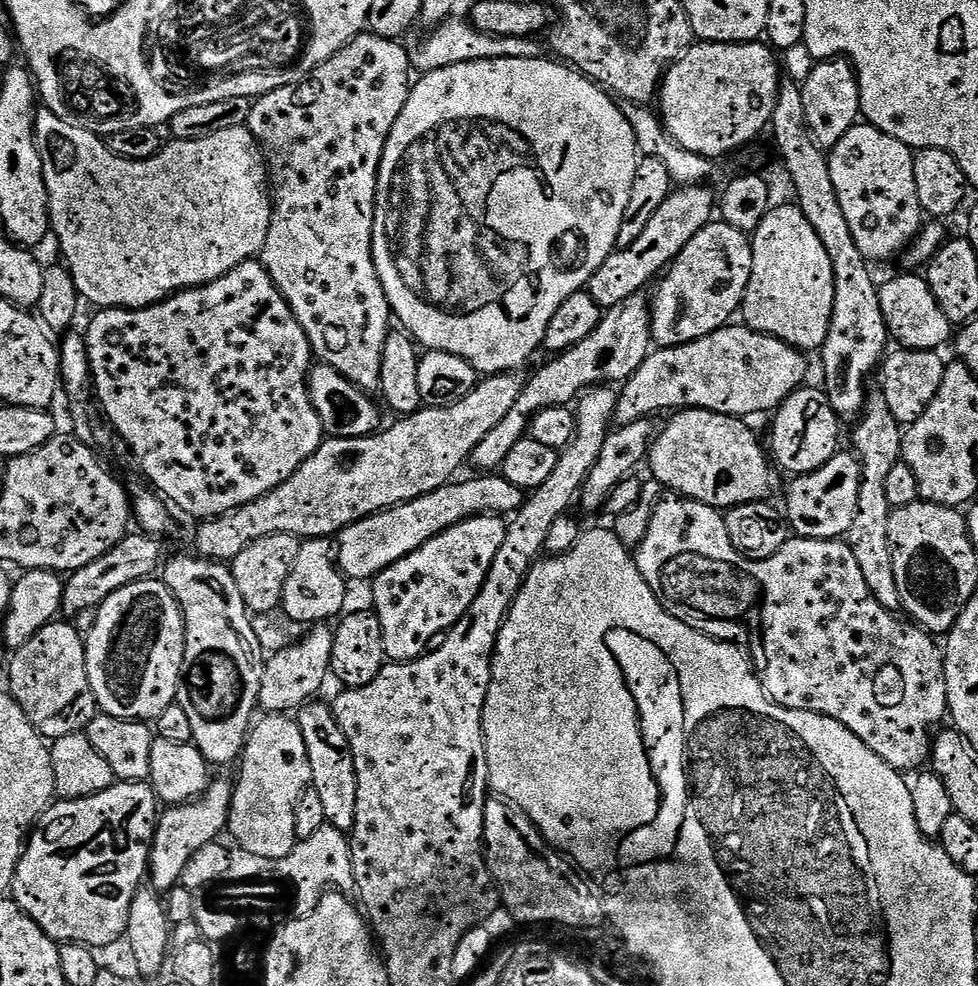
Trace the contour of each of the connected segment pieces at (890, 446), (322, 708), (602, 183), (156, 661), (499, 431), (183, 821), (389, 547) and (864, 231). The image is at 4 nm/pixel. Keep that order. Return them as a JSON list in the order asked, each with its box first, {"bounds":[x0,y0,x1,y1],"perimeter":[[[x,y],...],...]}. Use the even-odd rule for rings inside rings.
[{"bounds":[846,390,902,610],"perimeter":[[[878,390],[869,391],[864,411],[855,424],[851,447],[860,462],[860,493],[858,514],[854,514],[846,543],[862,570],[862,578],[866,578],[866,586],[870,586],[884,608],[896,610],[900,608],[900,595],[894,578],[894,558],[890,554],[890,514],[893,508],[886,502],[886,477],[902,460],[902,426],[894,414],[890,414],[890,406],[886,406],[886,398]]]},{"bounds":[294,702,358,834],"perimeter":[[[307,702],[295,709],[294,719],[302,732],[302,742],[306,744],[306,754],[310,760],[310,786],[318,790],[318,798],[322,801],[325,821],[345,834],[351,833],[354,814],[356,813],[356,798],[358,782],[352,761],[352,752],[348,749],[348,739],[338,726],[331,707],[327,703],[314,704]]]},{"bounds":[372,58,638,374],"perimeter":[[[498,58],[497,60],[471,60],[465,64],[446,66],[442,70],[423,73],[420,81],[415,81],[414,87],[408,93],[408,100],[404,103],[402,114],[394,122],[394,126],[388,135],[388,141],[384,147],[384,153],[380,159],[380,173],[376,179],[376,209],[374,210],[374,222],[372,223],[372,257],[376,263],[376,273],[384,287],[384,293],[388,299],[388,307],[401,320],[403,327],[407,329],[417,345],[433,352],[449,352],[455,356],[461,356],[466,362],[475,366],[477,373],[495,374],[497,372],[511,372],[523,369],[524,363],[537,351],[541,351],[546,326],[550,326],[550,318],[554,318],[554,310],[570,298],[570,294],[581,291],[587,285],[589,278],[600,269],[602,262],[612,255],[616,248],[618,238],[618,226],[622,226],[622,214],[626,210],[626,202],[630,196],[630,186],[634,178],[634,170],[638,163],[638,149],[636,146],[636,132],[630,126],[630,122],[624,117],[621,105],[599,84],[593,83],[586,76],[563,63],[551,64],[545,58]]]},{"bounds":[86,578,184,721],"perimeter":[[[145,578],[122,586],[110,598],[106,598],[95,613],[96,621],[86,632],[88,653],[88,681],[99,711],[106,716],[123,720],[155,721],[166,706],[176,699],[180,685],[180,671],[184,661],[184,616],[180,604],[172,597],[172,591],[163,579]]]},{"bounds":[474,294,653,470],"perimeter":[[[637,294],[626,298],[617,308],[607,309],[601,315],[600,325],[590,334],[590,338],[582,338],[578,346],[568,352],[562,352],[551,357],[549,364],[544,364],[533,376],[527,377],[522,394],[510,414],[478,442],[474,453],[477,469],[496,470],[503,465],[506,454],[514,450],[519,440],[525,439],[530,428],[532,417],[547,408],[558,408],[573,403],[581,394],[593,386],[603,385],[605,382],[623,382],[629,380],[642,366],[642,362],[650,354],[653,347],[652,313],[650,300],[647,295]]]},{"bounds":[148,784,232,894],"perimeter":[[[214,784],[203,794],[183,804],[165,807],[159,813],[148,853],[150,880],[152,876],[150,884],[157,893],[167,894],[170,889],[177,887],[182,869],[190,860],[190,854],[194,854],[194,850],[202,846],[213,843],[219,837],[216,835],[227,829],[228,811],[232,805],[232,788]]]},{"bounds":[336,474,525,579],"perimeter":[[[476,474],[473,480],[461,484],[449,482],[438,490],[422,494],[404,504],[385,509],[346,527],[338,534],[336,542],[337,563],[347,579],[374,578],[402,557],[432,540],[438,533],[452,528],[471,516],[514,514],[524,504],[525,493],[511,484],[503,474]]]},{"bounds":[830,122,922,262],"perimeter":[[[867,122],[853,124],[852,129],[830,149],[830,178],[834,182],[842,214],[846,214],[846,226],[850,226],[850,234],[854,234],[858,250],[869,262],[888,260],[895,252],[903,253],[922,227],[918,186],[914,186],[913,155],[913,149],[908,145]]]}]

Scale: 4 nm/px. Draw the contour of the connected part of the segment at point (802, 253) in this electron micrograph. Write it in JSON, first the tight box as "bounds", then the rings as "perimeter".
{"bounds":[743,202,834,349],"perimeter":[[[789,202],[781,208],[779,206],[769,208],[766,218],[762,218],[751,241],[752,273],[744,291],[743,323],[754,332],[762,332],[765,336],[777,336],[794,348],[823,349],[834,306],[834,270],[830,254],[826,254],[826,246],[822,246],[822,238],[814,234],[814,226],[806,222],[799,206]]]}

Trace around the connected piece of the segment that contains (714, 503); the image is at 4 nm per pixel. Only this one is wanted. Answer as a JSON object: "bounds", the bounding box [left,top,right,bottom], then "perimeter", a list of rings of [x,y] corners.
{"bounds":[650,408,772,510],"perimeter":[[[686,408],[675,413],[676,416],[664,429],[659,429],[658,435],[651,443],[650,461],[652,460],[652,472],[665,484],[668,488],[673,488],[673,493],[679,494],[681,497],[696,500],[700,504],[708,504],[711,508],[717,510],[727,510],[736,508],[739,504],[750,504],[753,502],[764,502],[769,499],[768,495],[772,492],[772,468],[769,453],[760,445],[760,440],[747,428],[743,419],[735,416],[726,416],[718,412],[708,412],[705,408]]]}

